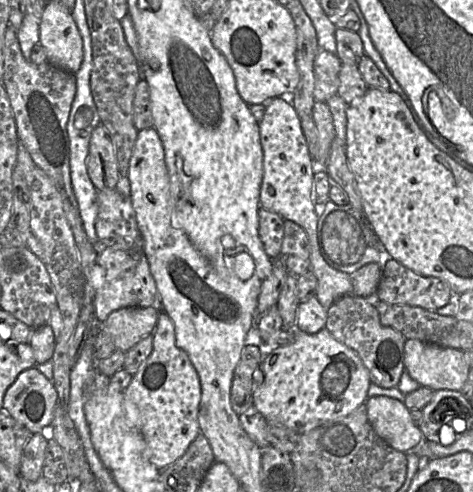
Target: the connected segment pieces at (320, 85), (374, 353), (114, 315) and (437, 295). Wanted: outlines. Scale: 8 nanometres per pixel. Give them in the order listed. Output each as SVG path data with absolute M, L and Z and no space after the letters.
M319 49L314 60L315 101L325 102L338 94L342 62L336 54Z
M353 294L337 299L328 309L325 328L340 343L354 350L367 368L371 383L392 388L399 383L404 367L404 344L406 338L380 321L378 310L364 297Z
M125 307L113 311L101 323L117 350L126 352L154 332L159 313L154 308Z
M385 257L377 294L380 301L389 304L435 311L449 303L451 288L444 280L420 275L397 260Z

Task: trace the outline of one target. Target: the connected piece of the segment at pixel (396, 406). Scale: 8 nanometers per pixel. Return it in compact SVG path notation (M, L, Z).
M372 396L365 405L374 432L392 448L409 452L424 440L403 402L388 396Z

